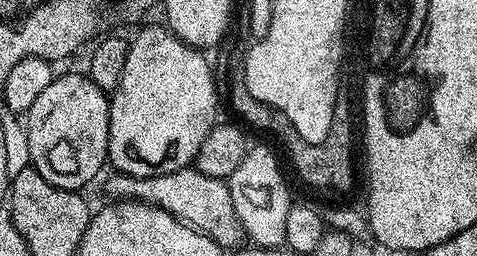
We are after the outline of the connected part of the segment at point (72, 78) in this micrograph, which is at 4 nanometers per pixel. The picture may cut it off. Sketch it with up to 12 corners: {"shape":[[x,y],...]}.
{"shape":[[53,76],[26,114],[31,168],[80,191],[105,168],[109,94]]}

